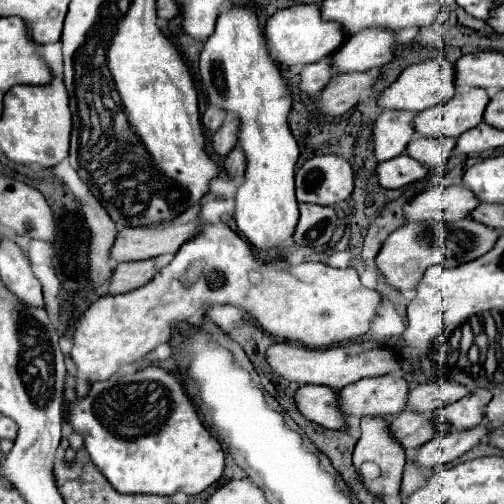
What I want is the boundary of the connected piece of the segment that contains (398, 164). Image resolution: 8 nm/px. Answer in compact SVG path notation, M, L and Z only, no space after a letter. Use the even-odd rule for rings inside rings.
M399 155L395 159L383 161L377 167L377 175L379 175L379 183L385 189L401 189L409 183L421 181L425 179L429 173L429 169L425 165L421 165L419 161L415 161L409 155Z

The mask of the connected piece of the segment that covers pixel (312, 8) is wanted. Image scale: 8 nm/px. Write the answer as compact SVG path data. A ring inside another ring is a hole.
M295 5L279 9L273 17L269 17L265 25L265 37L271 57L285 67L293 67L315 63L321 61L323 57L331 57L333 51L337 51L347 39L347 31L337 21L325 21L321 17L319 5Z

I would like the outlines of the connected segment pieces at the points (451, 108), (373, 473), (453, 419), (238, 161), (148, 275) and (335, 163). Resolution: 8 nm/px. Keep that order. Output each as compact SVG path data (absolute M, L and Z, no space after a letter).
M471 87L453 99L417 113L413 125L425 137L459 137L481 123L489 95L485 89Z
M363 417L361 419L361 439L357 441L357 447L353 451L353 465L371 493L379 497L399 493L403 465L405 465L405 451L399 445L399 441L395 441L395 435L391 435L387 417L385 419L383 417Z
M479 389L469 393L467 397L439 409L437 413L437 421L443 423L451 423L455 429L469 429L475 427L483 421L483 409L487 407L487 403L491 401L491 391L487 389Z
M235 147L225 159L225 169L231 177L245 175L245 165L247 165L247 159L245 159L245 153L241 147Z
M145 259L145 261L127 261L119 263L113 271L109 293L129 293L137 287L147 285L153 279L153 273L157 271L157 259Z
M321 155L305 161L295 175L297 201L335 205L353 191L353 169L345 157Z

